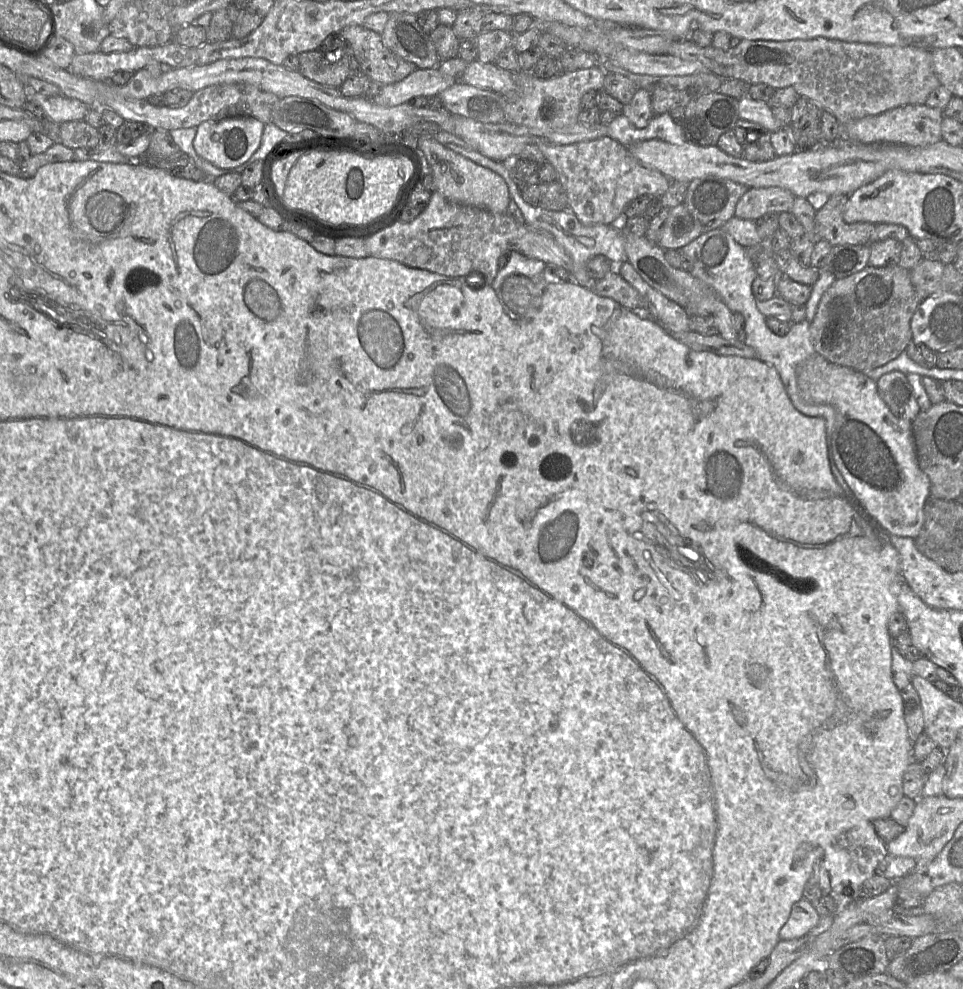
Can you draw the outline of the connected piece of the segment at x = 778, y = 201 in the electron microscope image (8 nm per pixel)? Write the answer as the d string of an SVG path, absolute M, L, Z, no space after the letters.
M780 187L749 188L739 199L735 217L757 221L770 213L790 212L796 197Z

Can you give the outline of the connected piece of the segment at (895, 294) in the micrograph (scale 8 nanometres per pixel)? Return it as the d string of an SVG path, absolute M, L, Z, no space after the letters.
M899 265L873 267L848 277L836 279L823 293L814 319L810 322L810 337L816 353L827 361L857 371L872 370L896 359L912 341L911 319L921 303L910 279L909 270Z

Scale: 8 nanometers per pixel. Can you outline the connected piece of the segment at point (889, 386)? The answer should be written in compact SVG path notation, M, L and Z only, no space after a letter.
M891 371L879 378L877 389L890 411L898 418L914 421L920 407L906 374Z

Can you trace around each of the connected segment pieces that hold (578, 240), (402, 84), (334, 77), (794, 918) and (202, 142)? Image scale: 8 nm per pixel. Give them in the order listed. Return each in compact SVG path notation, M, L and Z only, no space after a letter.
M447 144L445 147L469 159L477 165L492 170L504 179L508 187L510 198L514 200L515 204L522 213L525 221L524 224L536 230L544 230L550 233L556 242L566 250L573 261L572 280L580 286L594 291L597 281L591 278L586 271L586 262L590 258L597 255L605 256L612 262L614 268L627 260L625 253L625 240L622 234L621 225L585 226L571 211L549 211L542 208L533 207L523 200L521 192L517 189L515 183L513 182L512 174L502 162L491 160L476 151L467 150L456 144Z
M437 67L417 68L398 82L383 85L380 92L370 100L381 106L396 106L410 102L417 96L437 96L457 81L459 77L443 75Z
M318 49L297 55L299 73L305 78L333 88L339 88L350 74L348 56L351 52L331 62Z
M807 899L797 901L789 919L780 930L781 940L794 940L804 937L820 921L820 914Z
M249 116L204 121L196 127L193 147L201 158L214 166L223 169L234 168L246 162L259 148L264 125L260 120Z

